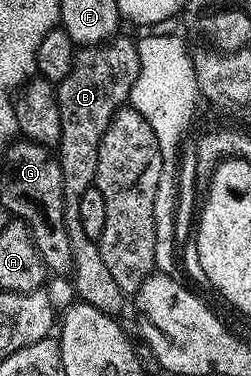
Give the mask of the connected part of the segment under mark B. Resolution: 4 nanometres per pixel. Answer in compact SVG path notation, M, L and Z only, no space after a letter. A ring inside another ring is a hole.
M114 35L98 45L79 48L74 55L72 71L64 80L57 82L58 106L60 107L60 139L56 156L62 168L62 201L64 203L64 227L68 231L68 243L72 243L72 280L74 296L83 305L96 307L111 315L125 307L128 295L120 291L116 279L112 279L100 255L97 241L84 235L80 224L80 195L94 184L96 159L104 131L112 123L118 110L130 100L130 92L140 71L140 55L137 54L135 38Z

